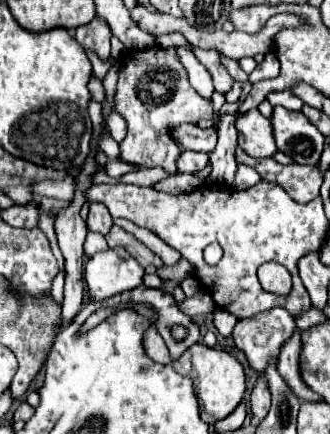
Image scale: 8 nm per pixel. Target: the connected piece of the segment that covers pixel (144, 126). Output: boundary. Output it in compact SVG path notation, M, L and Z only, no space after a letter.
M159 45L123 55L115 89L115 109L127 121L121 159L141 167L163 167L167 171L177 171L175 161L181 155L181 147L171 137L171 131L183 123L197 125L201 119L213 119L213 103L191 87L177 49Z

